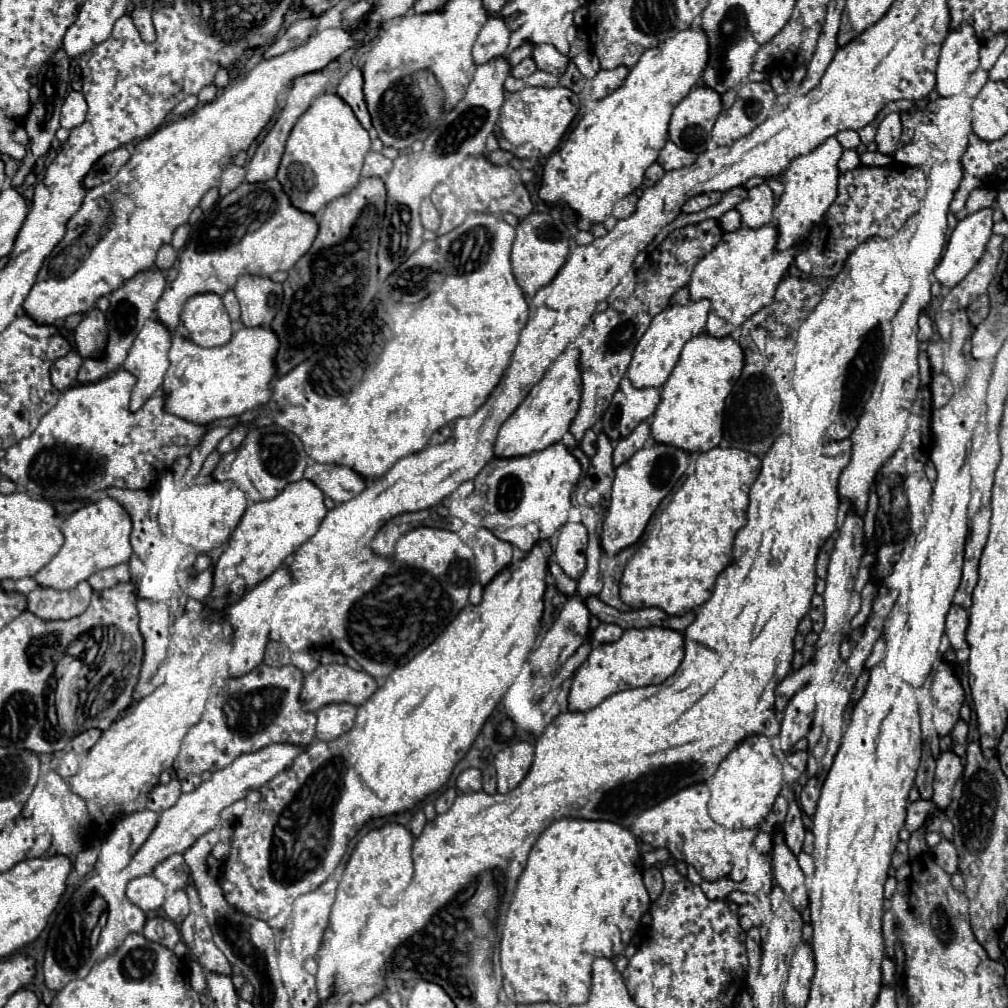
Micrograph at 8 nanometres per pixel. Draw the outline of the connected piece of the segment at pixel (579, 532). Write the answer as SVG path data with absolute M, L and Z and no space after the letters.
M567 523L559 529L553 557L569 577L581 579L581 575L585 573L585 565L587 565L585 549L587 549L585 525L583 523Z

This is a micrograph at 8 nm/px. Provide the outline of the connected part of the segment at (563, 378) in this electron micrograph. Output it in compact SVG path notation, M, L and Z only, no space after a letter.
M569 347L545 377L529 391L525 401L515 409L515 413L503 423L499 435L495 439L495 455L531 455L531 451L543 451L551 443L559 443L561 437L569 431L569 425L579 409L581 399L581 375L577 369L577 347Z

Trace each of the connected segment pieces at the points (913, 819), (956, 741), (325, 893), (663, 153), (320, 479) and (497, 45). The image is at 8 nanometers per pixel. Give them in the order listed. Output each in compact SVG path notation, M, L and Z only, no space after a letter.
M915 801L915 803L909 803L907 805L907 819L905 819L905 829L907 831L917 831L921 825L923 825L923 821L929 817L929 815L939 815L939 811L937 811L937 807L935 807L935 803L931 803L931 801Z
M959 719L955 729L951 731L951 737L953 737L953 753L963 759L965 757L965 747L967 747L967 723Z
M327 879L319 889L301 895L293 903L293 915L291 915L291 943L293 943L293 955L297 963L303 963L307 957L315 957L323 931L329 925L329 913L331 905L335 901L337 881Z
M667 141L667 145L659 151L657 163L659 163L665 171L673 171L673 169L681 169L681 167L691 165L695 159L697 159L695 153L685 151L685 149L679 149L675 143Z
M313 463L305 469L305 479L315 483L335 503L343 503L343 501L353 499L365 487L363 477L359 477L353 469L341 467L341 465Z
M493 17L479 31L479 37L473 45L473 61L477 65L489 63L495 57L501 57L509 45L509 29L501 17Z

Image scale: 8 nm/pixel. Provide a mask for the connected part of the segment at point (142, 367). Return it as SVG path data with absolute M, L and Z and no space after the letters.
M149 319L145 323L145 327L139 331L137 339L133 341L133 347L131 347L131 351L123 363L123 367L137 377L137 383L131 391L131 405L129 405L129 409L133 413L139 411L145 405L145 401L153 397L153 393L155 395L159 393L161 383L163 383L163 375L169 367L169 359L167 359L169 347L171 347L171 333L165 329L165 325L161 325L159 321L153 321L153 319Z

